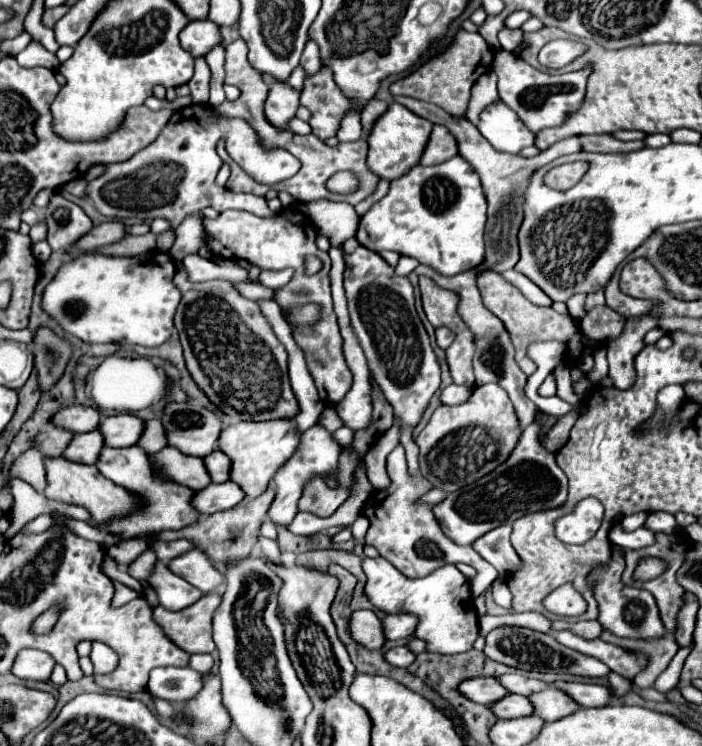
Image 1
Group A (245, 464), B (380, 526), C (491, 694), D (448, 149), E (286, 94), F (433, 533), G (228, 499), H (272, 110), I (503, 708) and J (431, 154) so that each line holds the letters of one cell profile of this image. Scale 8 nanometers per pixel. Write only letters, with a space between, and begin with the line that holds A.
A
B F
C
D J
E H
G
I

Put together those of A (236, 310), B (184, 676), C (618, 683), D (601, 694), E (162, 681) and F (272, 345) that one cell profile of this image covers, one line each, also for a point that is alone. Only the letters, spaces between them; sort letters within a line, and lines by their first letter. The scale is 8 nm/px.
A F
B E
C
D

